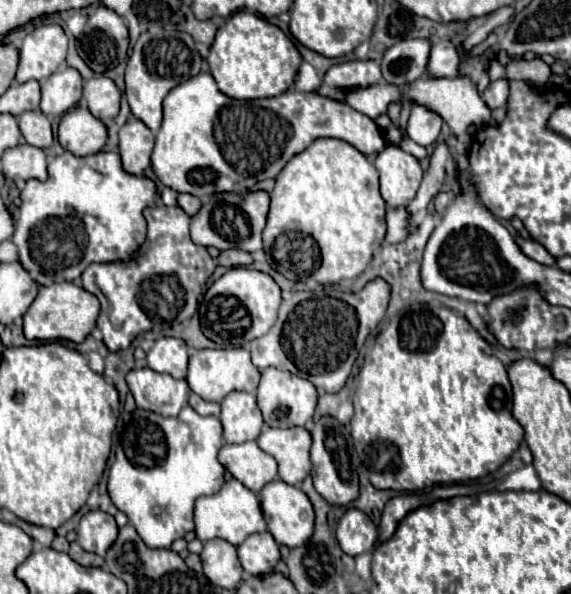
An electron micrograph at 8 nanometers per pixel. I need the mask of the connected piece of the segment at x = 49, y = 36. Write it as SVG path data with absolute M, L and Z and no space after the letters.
M59 24L37 26L25 36L19 50L17 82L43 80L51 76L67 58L67 36Z

